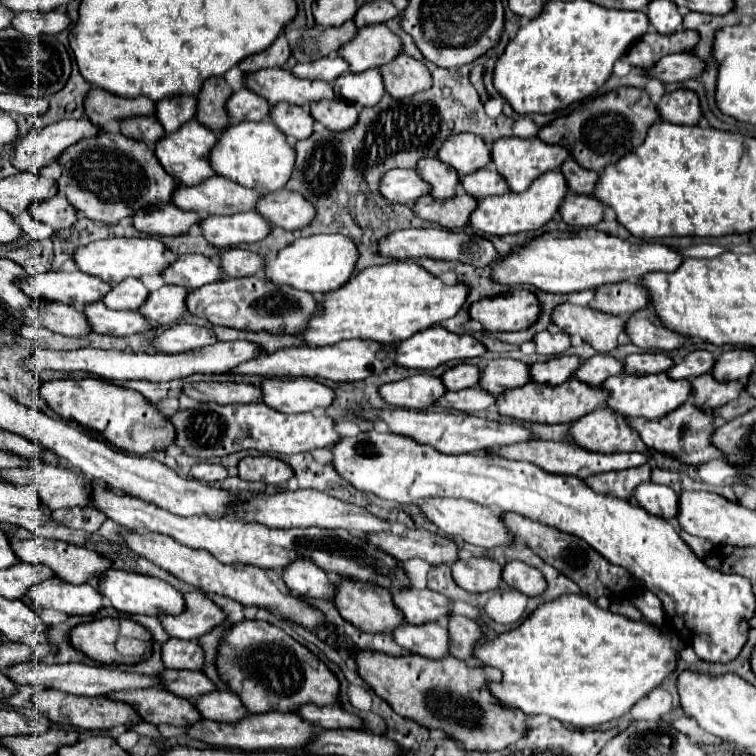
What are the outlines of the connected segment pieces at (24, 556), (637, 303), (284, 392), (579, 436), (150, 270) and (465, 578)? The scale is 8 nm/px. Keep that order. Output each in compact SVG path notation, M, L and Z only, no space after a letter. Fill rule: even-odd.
M32 537L26 541L10 541L10 547L20 561L26 561L32 565L48 565L56 577L60 577L68 583L74 583L74 585L88 583L92 577L100 577L112 565L106 557L102 557L86 547L78 547L78 545L66 543L66 541L52 541L52 539L44 539L44 537Z
M622 281L616 285L602 285L600 289L594 289L594 299L590 301L592 309L598 309L602 313L630 317L634 311L648 305L648 293L642 285Z
M264 379L262 401L280 413L308 413L332 405L336 393L332 387L314 379Z
M604 407L578 419L570 429L570 437L576 445L600 453L646 451L640 435L628 425L628 417L616 417L616 413Z
M114 237L114 239L92 241L84 247L78 247L74 251L72 259L80 271L114 285L114 283L120 283L128 277L160 275L162 269L166 269L170 265L164 251L166 251L164 243L154 239L154 237Z
M470 557L468 561L454 561L450 565L454 581L472 593L484 593L484 591L494 591L500 587L502 581L502 567L484 557Z

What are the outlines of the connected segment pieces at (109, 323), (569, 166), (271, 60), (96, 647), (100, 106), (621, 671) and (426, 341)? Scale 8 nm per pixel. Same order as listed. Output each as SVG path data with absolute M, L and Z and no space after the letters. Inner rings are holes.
M102 301L86 305L84 315L86 315L92 331L118 335L118 337L152 327L150 321L146 321L140 313L136 313L136 311L112 311Z
M568 157L568 161L564 161L564 165L560 167L568 189L582 193L582 195L592 195L594 185L598 181L598 173L580 167L572 157Z
M282 31L280 37L268 49L264 49L264 53L256 53L256 55L240 61L240 71L250 73L256 69L266 69L266 67L282 67L288 57L290 57L290 47L288 47L286 35Z
M126 617L94 619L88 623L80 623L74 629L70 629L68 639L76 651L82 651L90 659L104 663L104 665L114 665L114 663L118 663L116 639L120 635L144 639L150 643L148 631L142 625L138 625L136 621L126 619Z
M92 87L84 99L84 111L94 125L104 127L110 119L124 119L132 115L154 115L154 101L148 97L116 97L104 89Z
M564 595L564 597L558 597L556 601L548 601L548 603L542 603L540 607L536 607L534 613L530 617L526 617L516 629L500 633L494 639L486 639L486 637L480 639L478 647L474 651L474 657L482 663L482 667L498 667L502 671L502 681L500 683L486 683L486 687L504 705L508 705L512 709L520 709L526 715L544 713L544 715L548 715L552 719L558 719L562 723L570 723L574 727L592 727L592 725L602 725L602 723L608 723L612 719L622 717L638 699L642 699L648 691L652 691L656 685L660 685L664 681L664 677L676 669L676 657L678 657L678 651L682 647L684 647L684 643L676 635L662 635L658 627L654 627L654 625L650 625L646 621L630 621L624 615L604 611L596 603L592 603L586 595Z
M432 325L430 329L424 329L420 333L414 333L408 341L398 341L396 343L396 365L408 367L408 369L436 369L442 363L448 361L464 361L472 357L484 355L484 345L476 341L472 335L456 335L446 331L444 327Z

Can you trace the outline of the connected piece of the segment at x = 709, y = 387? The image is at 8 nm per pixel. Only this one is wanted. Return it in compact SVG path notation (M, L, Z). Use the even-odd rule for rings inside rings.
M710 373L700 375L692 381L692 399L696 401L698 407L702 409L716 409L722 407L724 403L736 399L744 389L744 381L718 381Z

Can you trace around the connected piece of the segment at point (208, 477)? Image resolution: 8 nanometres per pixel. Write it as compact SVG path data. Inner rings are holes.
M200 461L190 469L190 477L198 479L198 481L206 481L206 483L214 483L214 481L222 481L228 477L228 469L224 465L216 465L216 463L206 463Z

